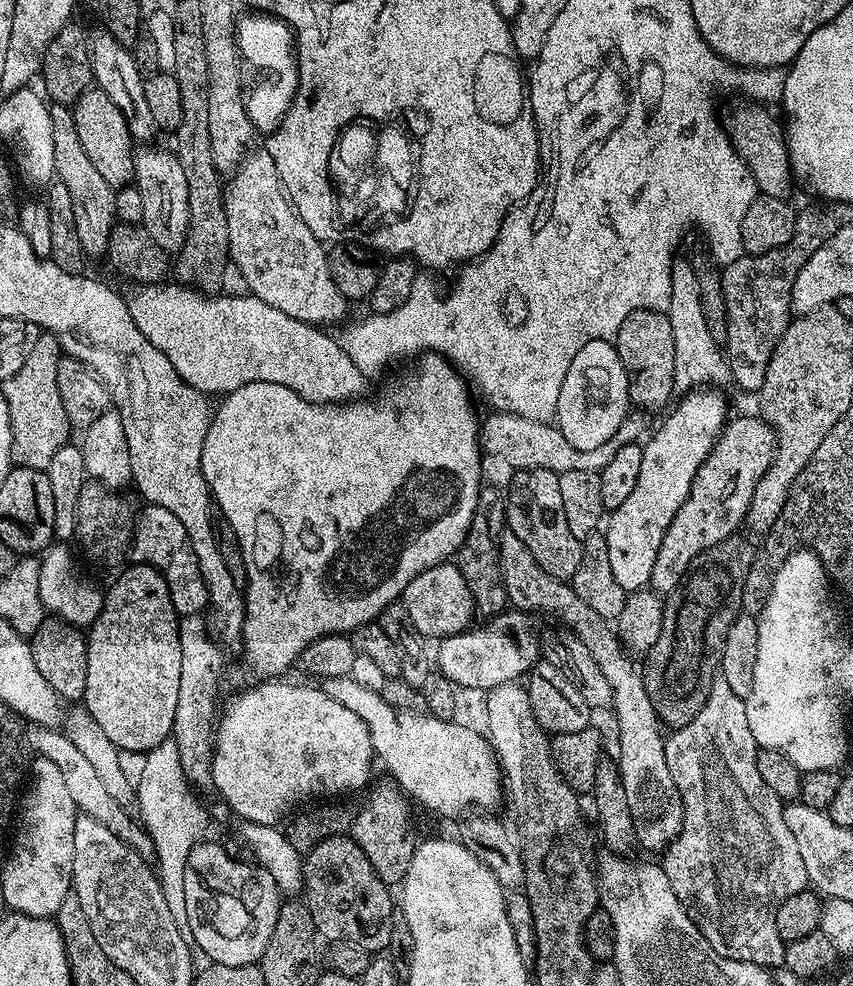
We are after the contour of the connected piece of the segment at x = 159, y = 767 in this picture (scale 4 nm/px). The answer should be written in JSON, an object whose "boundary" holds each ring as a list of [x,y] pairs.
{"boundary":[[[173,736],[164,739],[146,755],[140,776],[136,778],[136,810],[139,810],[139,821],[152,839],[153,851],[159,866],[156,866],[160,889],[170,915],[177,923],[182,938],[191,941],[189,919],[186,913],[185,864],[189,850],[199,843],[200,836],[208,826],[208,812],[194,796],[195,791],[188,783],[187,776],[180,762],[178,742]]]}

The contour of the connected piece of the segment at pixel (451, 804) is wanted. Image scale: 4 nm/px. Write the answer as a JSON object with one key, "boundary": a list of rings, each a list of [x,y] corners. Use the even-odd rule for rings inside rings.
{"boundary":[[[351,676],[327,681],[326,691],[329,696],[342,702],[346,710],[354,710],[354,714],[362,718],[362,722],[368,727],[372,750],[378,757],[379,763],[380,760],[384,763],[385,768],[394,776],[392,778],[405,793],[425,804],[430,811],[452,816],[455,812],[463,813],[465,810],[492,810],[492,807],[499,802],[500,792],[502,796],[502,767],[483,731],[475,732],[464,724],[456,724],[455,719],[442,720],[431,714],[419,716],[416,712],[396,712],[395,706],[387,704],[381,693],[358,686],[358,682],[354,682]]]}

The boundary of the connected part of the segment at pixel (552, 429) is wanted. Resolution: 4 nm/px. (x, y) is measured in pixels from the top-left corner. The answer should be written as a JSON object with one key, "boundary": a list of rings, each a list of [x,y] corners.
{"boundary":[[[507,410],[495,411],[485,420],[483,417],[480,424],[480,447],[487,455],[489,452],[490,455],[505,460],[512,470],[545,468],[557,474],[570,470],[600,473],[606,466],[606,462],[610,462],[610,458],[614,458],[614,454],[622,450],[622,446],[635,444],[641,439],[640,435],[641,437],[645,435],[643,420],[645,417],[640,414],[629,414],[622,422],[622,426],[618,426],[618,430],[606,442],[602,442],[600,446],[594,446],[594,450],[578,450],[570,442],[566,442],[566,438],[555,423],[522,418]]]}

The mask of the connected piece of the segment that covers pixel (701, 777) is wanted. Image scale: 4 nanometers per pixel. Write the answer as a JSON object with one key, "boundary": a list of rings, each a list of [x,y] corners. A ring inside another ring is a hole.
{"boundary":[[[717,678],[710,688],[709,697],[706,698],[702,710],[698,710],[698,714],[694,714],[694,718],[689,724],[675,729],[671,733],[672,737],[669,735],[665,739],[666,766],[670,766],[670,774],[674,774],[676,788],[680,791],[680,797],[684,803],[684,825],[679,836],[668,845],[663,853],[665,856],[664,860],[662,859],[662,867],[665,874],[670,878],[680,901],[687,908],[690,918],[698,926],[698,930],[706,938],[706,942],[710,942],[710,946],[714,946],[714,950],[718,950],[718,954],[722,954],[726,958],[756,964],[759,968],[776,970],[776,967],[779,969],[783,965],[786,943],[778,934],[778,922],[776,921],[778,906],[782,906],[782,902],[786,902],[786,898],[790,898],[790,894],[805,891],[809,887],[809,882],[806,874],[806,862],[802,862],[798,842],[794,842],[794,834],[790,834],[790,826],[786,826],[785,805],[780,797],[774,794],[774,790],[770,790],[770,786],[766,786],[766,782],[762,782],[762,774],[758,774],[758,762],[756,761],[758,745],[750,730],[750,718],[746,718],[744,702],[745,697],[734,694],[734,690],[730,690],[729,683],[723,678]]]}

